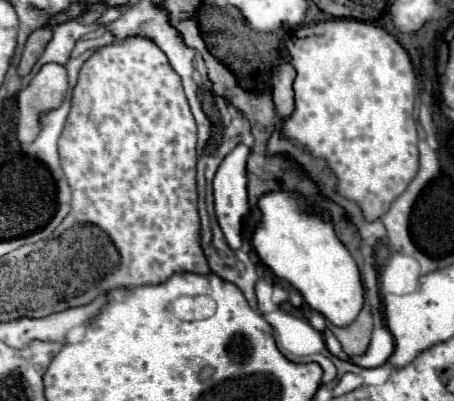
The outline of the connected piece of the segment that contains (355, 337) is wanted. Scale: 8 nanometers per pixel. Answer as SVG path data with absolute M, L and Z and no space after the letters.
M365 303L359 317L351 325L333 327L333 335L341 341L341 347L349 357L357 357L367 351L371 341L371 331L373 331L373 315L369 303Z

